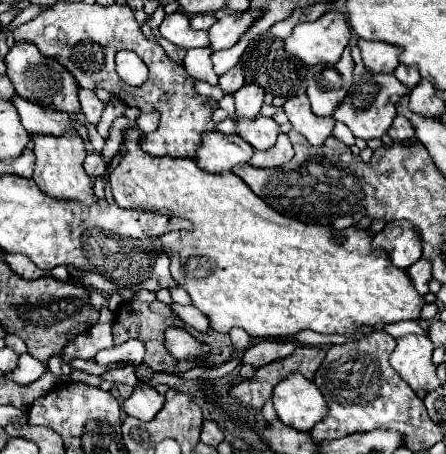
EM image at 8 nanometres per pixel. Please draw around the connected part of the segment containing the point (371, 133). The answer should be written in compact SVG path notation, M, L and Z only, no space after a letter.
M356 55L354 83L352 83L350 93L346 95L344 103L334 111L332 117L342 121L344 125L348 125L350 131L356 137L362 137L366 141L368 139L376 139L376 137L382 137L390 129L394 117L398 115L396 113L396 105L408 93L410 93L410 89L406 89L392 73L370 73L368 69L364 69L364 63Z

